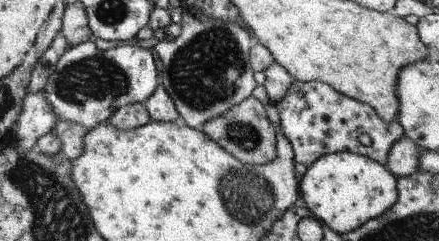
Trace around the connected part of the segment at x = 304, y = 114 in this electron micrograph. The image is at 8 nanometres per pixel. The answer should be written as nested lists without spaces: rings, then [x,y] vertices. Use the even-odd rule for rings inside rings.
[[[294,81],[286,96],[275,106],[278,109],[281,120],[279,131],[292,145],[295,163],[303,163],[307,168],[314,161],[317,161],[319,157],[337,152],[361,154],[385,166],[389,150],[397,140],[404,136],[404,129],[400,123],[383,121],[370,105],[344,96],[325,82]]]

